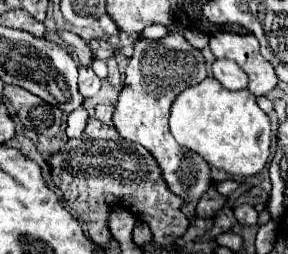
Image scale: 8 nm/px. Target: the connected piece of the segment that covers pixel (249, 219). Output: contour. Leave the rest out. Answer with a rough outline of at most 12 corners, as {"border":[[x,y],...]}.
{"border":[[250,204],[234,208],[234,216],[244,226],[258,222],[258,212]]}

